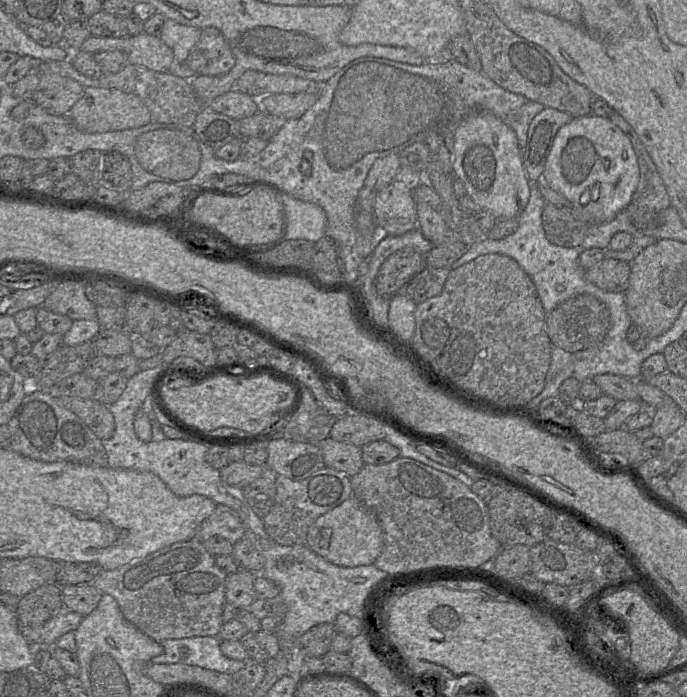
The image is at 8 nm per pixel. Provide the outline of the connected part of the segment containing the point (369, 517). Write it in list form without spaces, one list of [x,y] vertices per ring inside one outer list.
[[[355,496],[318,517],[310,527],[305,545],[332,564],[343,567],[370,565],[383,549],[383,531],[370,509]]]

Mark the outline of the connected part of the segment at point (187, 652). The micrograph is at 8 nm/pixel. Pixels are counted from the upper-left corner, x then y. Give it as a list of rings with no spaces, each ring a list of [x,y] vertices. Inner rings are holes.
[[[218,636],[167,639],[161,642],[163,653],[152,658],[151,663],[182,663],[233,675],[251,662],[226,657],[220,649],[220,642]]]

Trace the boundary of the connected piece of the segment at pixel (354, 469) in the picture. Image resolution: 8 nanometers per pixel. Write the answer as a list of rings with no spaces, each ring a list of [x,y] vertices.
[[[328,437],[318,444],[326,467],[349,477],[356,475],[365,465],[361,447],[343,443]]]

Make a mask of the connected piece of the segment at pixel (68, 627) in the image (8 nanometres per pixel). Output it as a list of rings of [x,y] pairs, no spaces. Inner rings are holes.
[[[62,608],[43,626],[27,627],[19,624],[19,632],[29,643],[53,647],[62,635],[75,631],[82,619],[83,616],[81,614]]]

